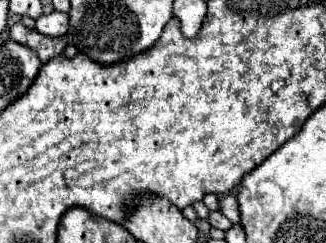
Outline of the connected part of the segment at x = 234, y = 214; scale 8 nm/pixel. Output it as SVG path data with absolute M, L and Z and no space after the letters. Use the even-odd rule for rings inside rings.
M222 196L220 200L220 210L224 216L228 216L228 220L232 220L234 224L240 224L240 208L238 208L238 200L236 196Z

